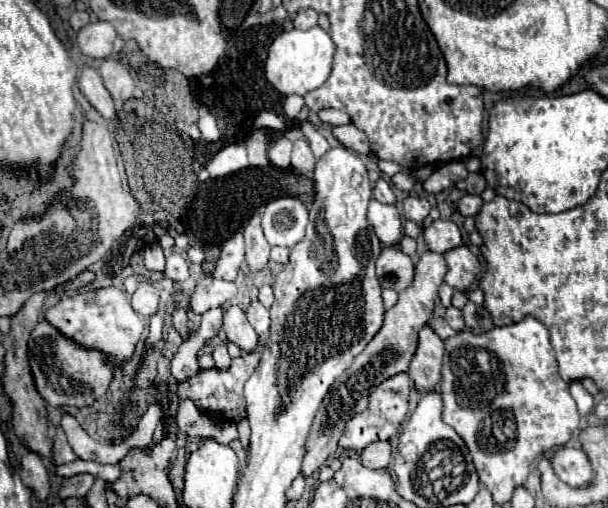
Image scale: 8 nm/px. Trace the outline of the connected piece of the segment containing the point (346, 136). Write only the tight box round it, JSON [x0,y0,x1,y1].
[332,124,372,156]

